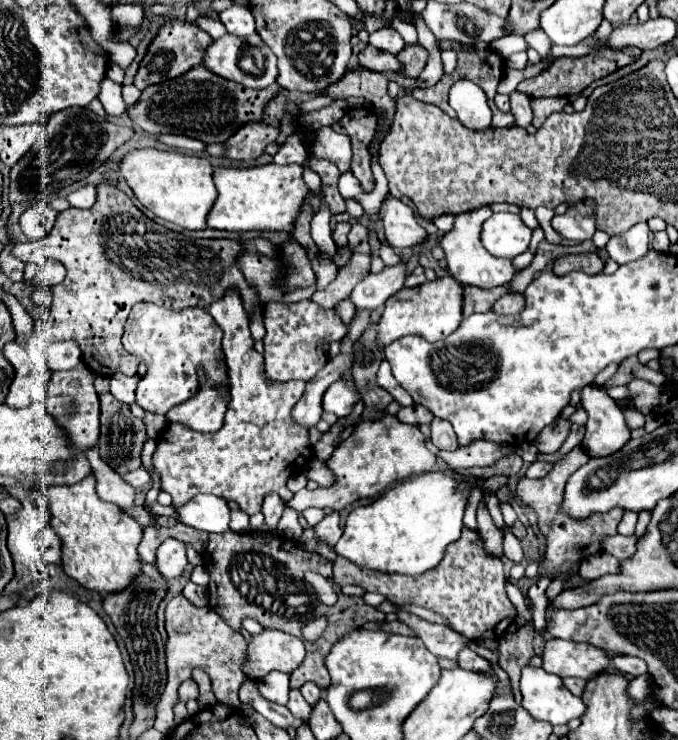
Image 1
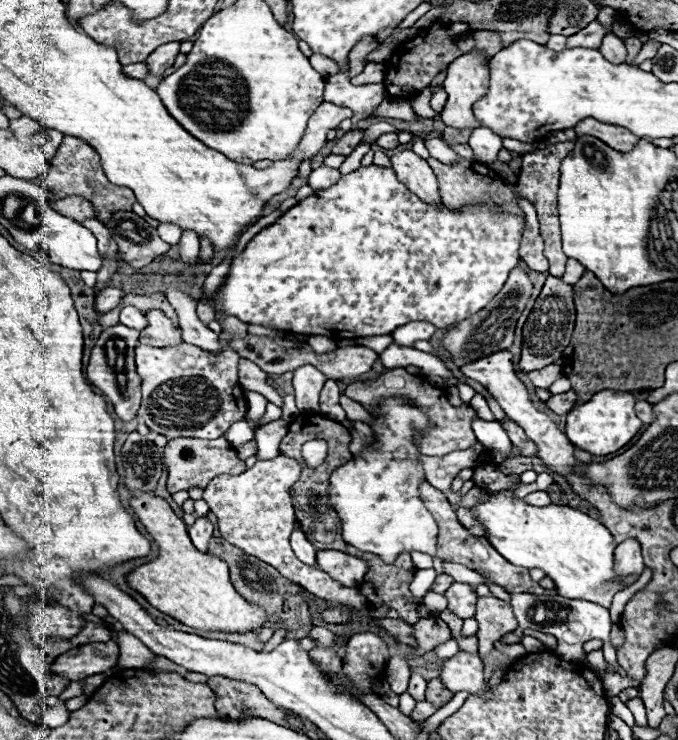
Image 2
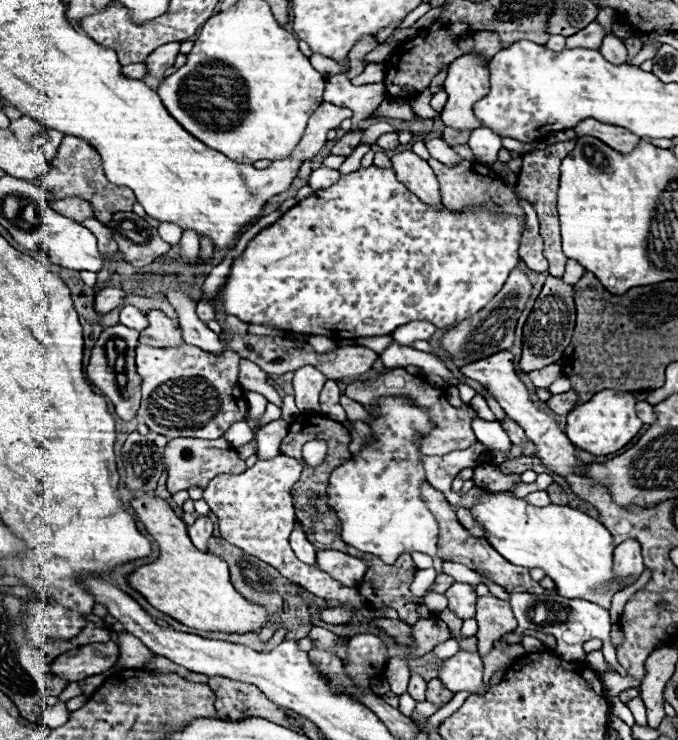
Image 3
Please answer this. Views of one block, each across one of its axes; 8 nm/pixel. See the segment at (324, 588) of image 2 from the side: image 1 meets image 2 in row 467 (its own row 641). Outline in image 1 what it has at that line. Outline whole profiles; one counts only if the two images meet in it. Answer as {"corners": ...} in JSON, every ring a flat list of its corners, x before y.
{"corners":[[264,630,252,636,248,644,248,664,244,670,252,680,260,680,270,670,280,670,292,674,294,668,304,660,304,642,296,636,284,634,280,630]]}

